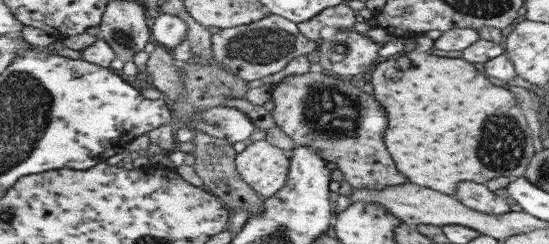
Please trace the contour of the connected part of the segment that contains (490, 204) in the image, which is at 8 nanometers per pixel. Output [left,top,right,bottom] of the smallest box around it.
[453,182,511,214]

